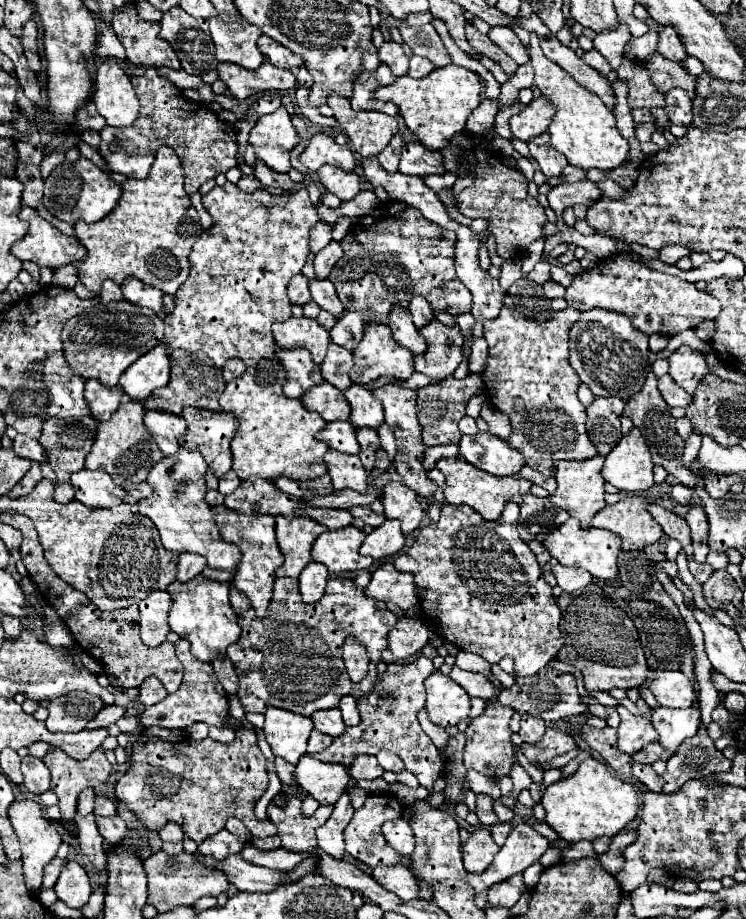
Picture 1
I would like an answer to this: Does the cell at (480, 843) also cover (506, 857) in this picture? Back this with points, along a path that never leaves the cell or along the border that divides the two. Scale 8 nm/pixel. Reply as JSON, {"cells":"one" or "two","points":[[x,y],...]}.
{"cells":"two","points":[[465,872],[483,873],[490,866],[496,853],[501,848]]}

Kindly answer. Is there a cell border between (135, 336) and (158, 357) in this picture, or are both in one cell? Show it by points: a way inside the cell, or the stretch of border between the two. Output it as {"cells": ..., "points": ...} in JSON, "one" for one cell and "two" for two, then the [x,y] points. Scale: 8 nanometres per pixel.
{"cells":"two","points":[[118,386],[122,373],[135,360],[138,360],[142,355],[150,351],[151,348],[157,347],[163,342]]}

